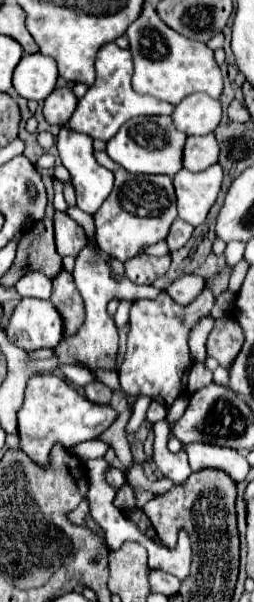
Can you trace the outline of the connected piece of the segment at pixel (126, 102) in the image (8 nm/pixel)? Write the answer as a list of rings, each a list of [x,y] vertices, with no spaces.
[[[105,43],[97,51],[95,71],[97,71],[97,81],[93,83],[93,87],[87,89],[85,97],[79,99],[75,113],[67,123],[67,127],[71,127],[73,131],[81,131],[81,133],[87,133],[93,139],[107,141],[131,117],[171,115],[171,111],[173,111],[171,103],[163,103],[163,101],[159,101],[155,97],[149,97],[149,95],[139,95],[131,89],[133,61],[131,61],[131,53],[127,49],[119,49],[115,43]]]

